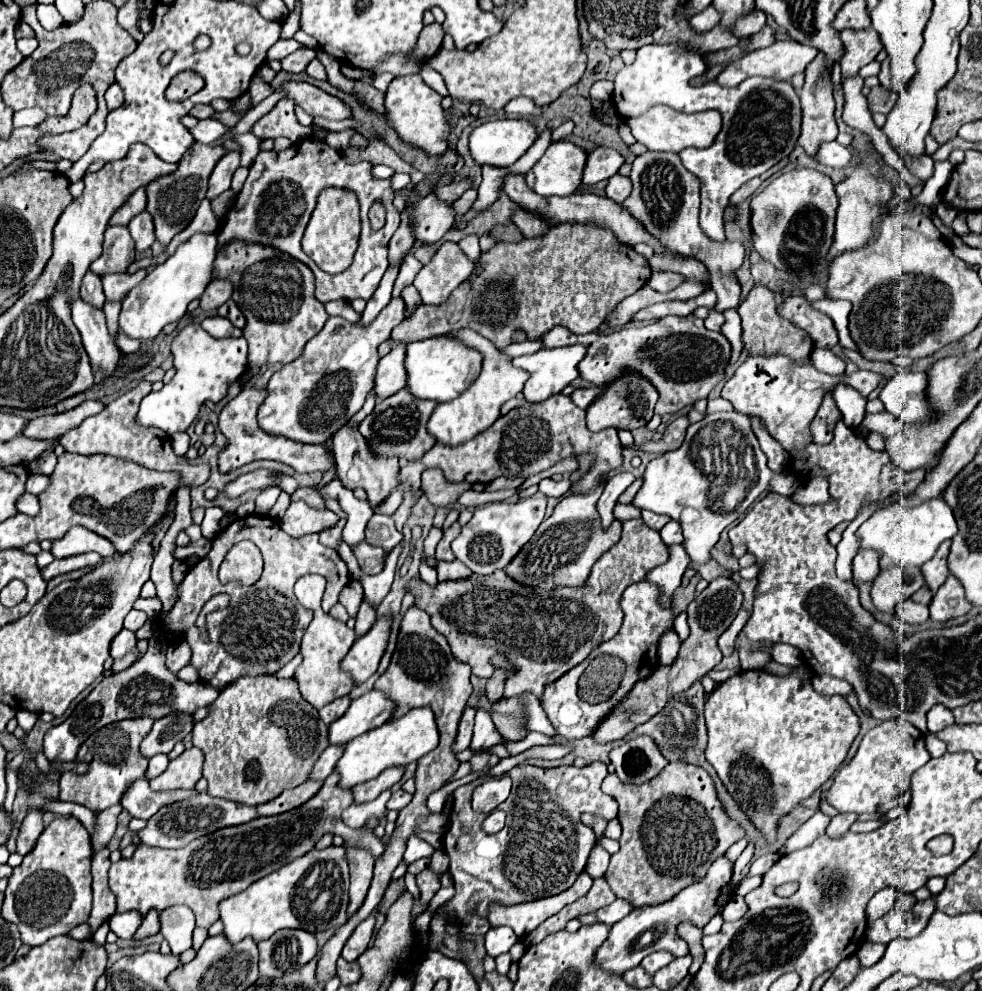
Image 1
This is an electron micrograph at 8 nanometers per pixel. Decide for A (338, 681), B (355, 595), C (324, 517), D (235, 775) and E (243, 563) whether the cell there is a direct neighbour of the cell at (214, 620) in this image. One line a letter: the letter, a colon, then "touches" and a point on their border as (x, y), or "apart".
A: touches (304, 631)
B: touches (342, 590)
C: touches (292, 535)
D: touches (245, 676)
E: touches (237, 580)

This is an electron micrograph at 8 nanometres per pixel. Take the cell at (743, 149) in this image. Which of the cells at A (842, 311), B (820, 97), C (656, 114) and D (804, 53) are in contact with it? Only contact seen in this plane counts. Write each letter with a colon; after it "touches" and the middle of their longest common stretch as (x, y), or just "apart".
A: apart
B: touches (801, 116)
C: touches (686, 113)
D: touches (750, 77)

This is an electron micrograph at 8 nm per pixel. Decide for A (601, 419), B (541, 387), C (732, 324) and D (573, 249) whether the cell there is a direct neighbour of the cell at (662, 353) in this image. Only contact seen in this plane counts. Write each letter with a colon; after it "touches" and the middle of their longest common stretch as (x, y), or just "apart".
A: touches (645, 379)
B: touches (572, 344)
C: touches (729, 343)
D: touches (567, 329)

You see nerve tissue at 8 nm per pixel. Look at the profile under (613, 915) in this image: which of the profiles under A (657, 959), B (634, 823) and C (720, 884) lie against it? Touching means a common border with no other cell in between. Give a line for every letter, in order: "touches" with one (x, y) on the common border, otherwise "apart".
A: apart
B: touches (626, 900)
C: touches (622, 917)

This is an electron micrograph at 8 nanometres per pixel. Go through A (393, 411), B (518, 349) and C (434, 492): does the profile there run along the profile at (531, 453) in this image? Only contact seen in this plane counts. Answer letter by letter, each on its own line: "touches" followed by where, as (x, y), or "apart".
A: touches (421, 456)
B: apart
C: touches (443, 475)

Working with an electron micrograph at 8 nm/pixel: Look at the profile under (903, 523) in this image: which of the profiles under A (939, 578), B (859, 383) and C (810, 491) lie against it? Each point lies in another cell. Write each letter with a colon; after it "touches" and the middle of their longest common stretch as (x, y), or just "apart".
A: touches (936, 551)
B: apart
C: apart

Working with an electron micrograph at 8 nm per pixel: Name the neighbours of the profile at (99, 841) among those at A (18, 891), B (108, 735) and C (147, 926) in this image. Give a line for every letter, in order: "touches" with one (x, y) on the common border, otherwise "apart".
A: touches (91, 843)
B: touches (108, 807)
C: apart

